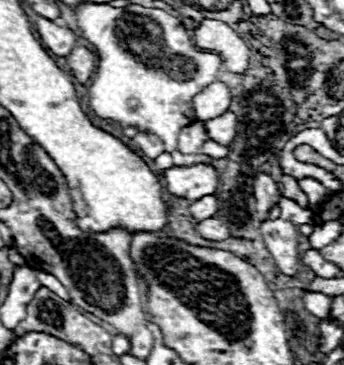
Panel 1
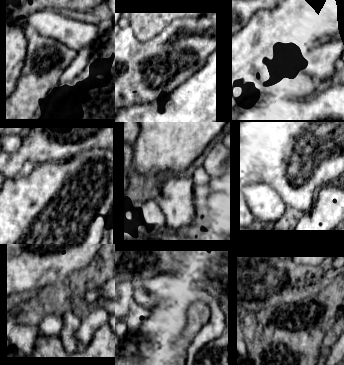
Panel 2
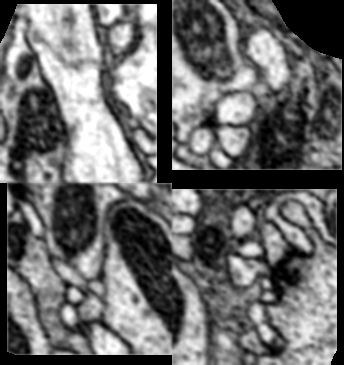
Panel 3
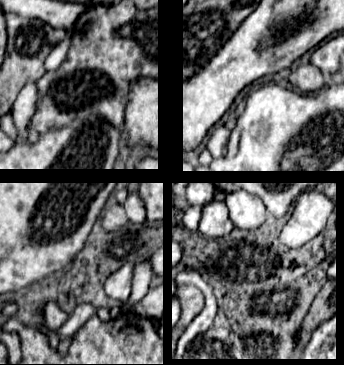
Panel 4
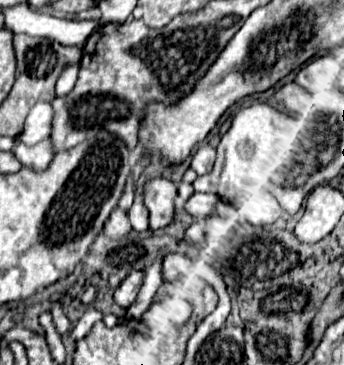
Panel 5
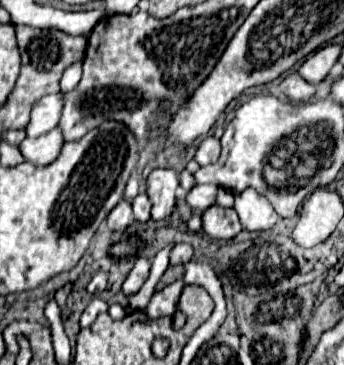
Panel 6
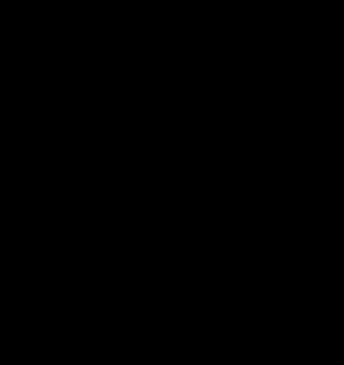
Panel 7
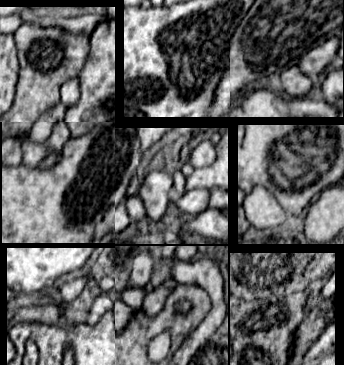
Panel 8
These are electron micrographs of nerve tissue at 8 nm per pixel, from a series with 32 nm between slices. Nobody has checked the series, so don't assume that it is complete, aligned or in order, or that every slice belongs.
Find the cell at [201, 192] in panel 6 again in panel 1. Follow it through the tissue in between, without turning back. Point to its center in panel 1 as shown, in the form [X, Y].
[191, 139]

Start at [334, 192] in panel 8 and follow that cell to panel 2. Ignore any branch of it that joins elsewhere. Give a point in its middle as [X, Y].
[330, 209]

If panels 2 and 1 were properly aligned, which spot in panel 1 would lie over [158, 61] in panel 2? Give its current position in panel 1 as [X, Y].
[31, 183]

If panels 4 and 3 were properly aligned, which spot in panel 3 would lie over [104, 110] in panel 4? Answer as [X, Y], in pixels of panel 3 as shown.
[104, 199]

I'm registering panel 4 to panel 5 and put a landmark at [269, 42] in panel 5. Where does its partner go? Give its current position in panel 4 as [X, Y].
[284, 22]

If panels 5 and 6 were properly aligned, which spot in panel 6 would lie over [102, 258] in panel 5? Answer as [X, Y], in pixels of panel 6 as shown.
[106, 250]

